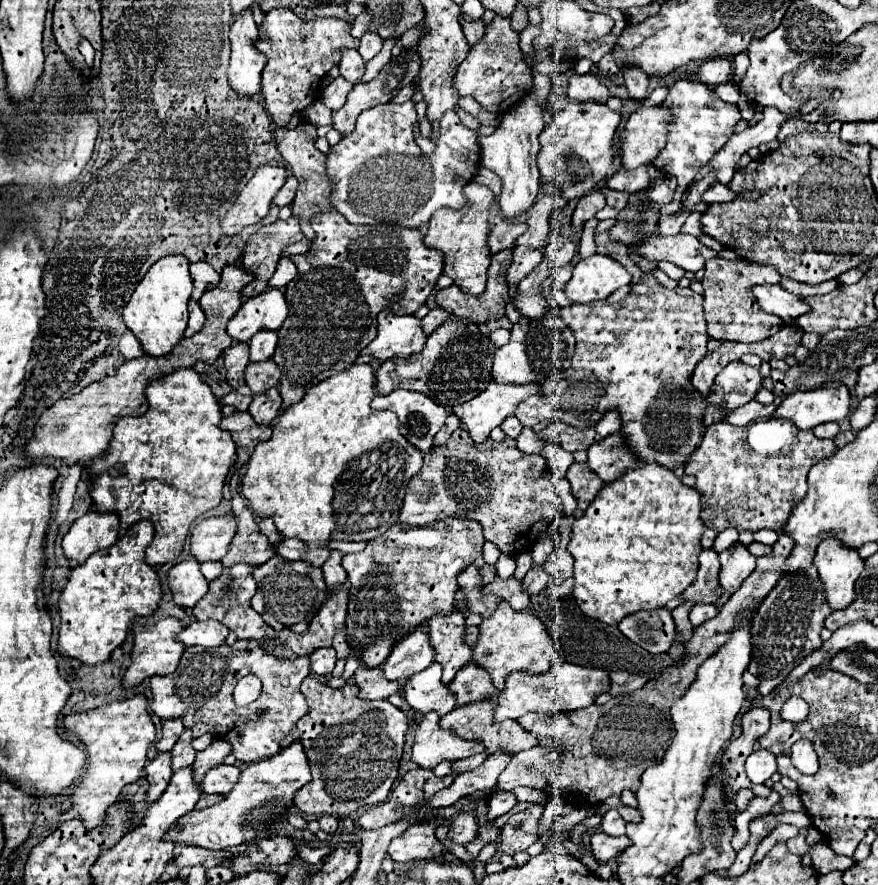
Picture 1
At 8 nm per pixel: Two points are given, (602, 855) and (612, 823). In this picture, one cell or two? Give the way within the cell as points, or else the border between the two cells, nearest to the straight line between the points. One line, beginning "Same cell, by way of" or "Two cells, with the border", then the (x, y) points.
Two cells, with the border (600, 828), (603, 832), (605, 832), (605, 834), (610, 834), (611, 836), (626, 835)

